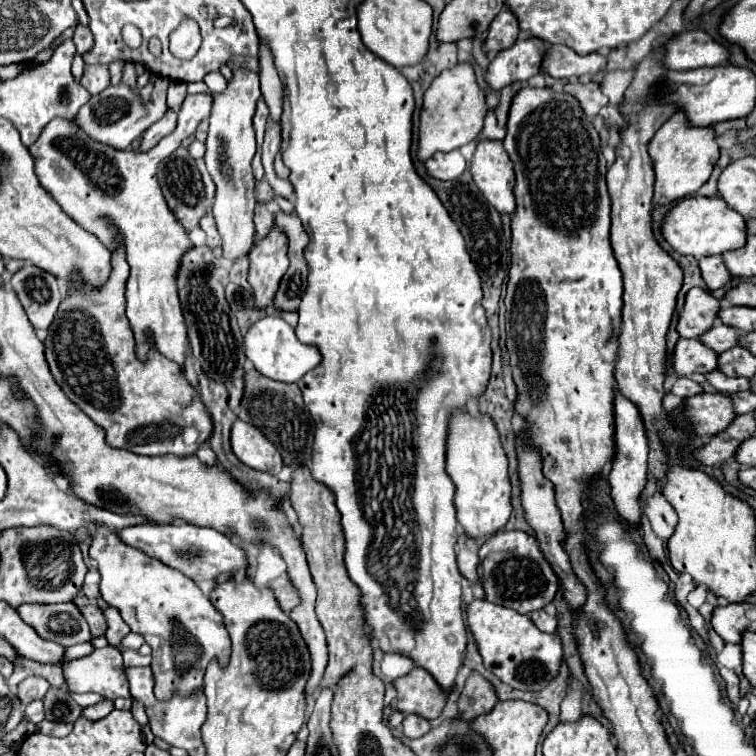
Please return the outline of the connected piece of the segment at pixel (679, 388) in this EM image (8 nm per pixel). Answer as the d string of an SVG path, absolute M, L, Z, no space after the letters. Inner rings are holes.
M679 377L679 379L675 381L675 385L671 387L671 393L677 395L677 397L681 397L681 399L687 399L687 397L697 395L697 393L701 393L701 391L703 391L701 385L695 383L695 381L691 381L689 377Z

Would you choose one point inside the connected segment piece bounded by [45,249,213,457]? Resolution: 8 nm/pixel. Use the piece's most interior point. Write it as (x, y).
(147, 406)

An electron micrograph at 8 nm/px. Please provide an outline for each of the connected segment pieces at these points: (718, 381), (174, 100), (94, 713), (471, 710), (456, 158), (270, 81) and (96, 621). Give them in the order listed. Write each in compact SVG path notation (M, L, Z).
M719 371L707 373L705 379L709 381L709 385L713 385L719 393L725 393L725 395L735 393L735 391L745 391L745 389L749 387L749 379L743 379L743 377L741 377L741 379L739 379L739 377L727 379L725 375L719 375Z
M171 81L171 83L169 83L167 103L169 103L169 107L171 107L173 111L177 111L177 113L179 113L179 109L181 109L183 99L187 97L187 89L185 89L185 87L187 87L187 85L185 85L183 81Z
M103 701L103 703L97 703L93 707L83 709L83 715L91 721L99 721L101 717L107 717L111 713L111 709L113 709L113 701Z
M473 673L467 679L467 685L457 701L459 719L471 721L479 715L485 715L495 707L495 703L497 703L497 695L493 685L487 679L483 679L479 673Z
M459 149L451 151L451 153L437 151L431 159L425 161L429 175L433 175L435 179L441 179L441 181L443 179L457 179L465 171L465 165L467 165L467 161Z
M261 43L259 65L261 65L261 93L263 93L263 99L265 99L265 103L271 111L271 119L275 119L279 123L281 111L283 111L283 105L281 105L283 87L281 87L279 75L275 71L271 51L267 51L267 43Z
M79 593L73 603L79 607L81 615L85 617L85 621L89 623L89 629L91 629L91 637L101 637L103 635L103 613L101 609L95 605L95 603L89 603L85 605L85 595Z

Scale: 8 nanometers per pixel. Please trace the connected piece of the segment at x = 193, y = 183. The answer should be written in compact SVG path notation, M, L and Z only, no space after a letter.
M185 147L175 149L169 157L165 157L159 163L159 185L163 189L165 201L175 215L175 219L183 225L183 229L189 233L191 229L199 227L201 217L207 213L207 203L205 203L205 187L201 181L201 173L195 167L195 159L189 155Z

